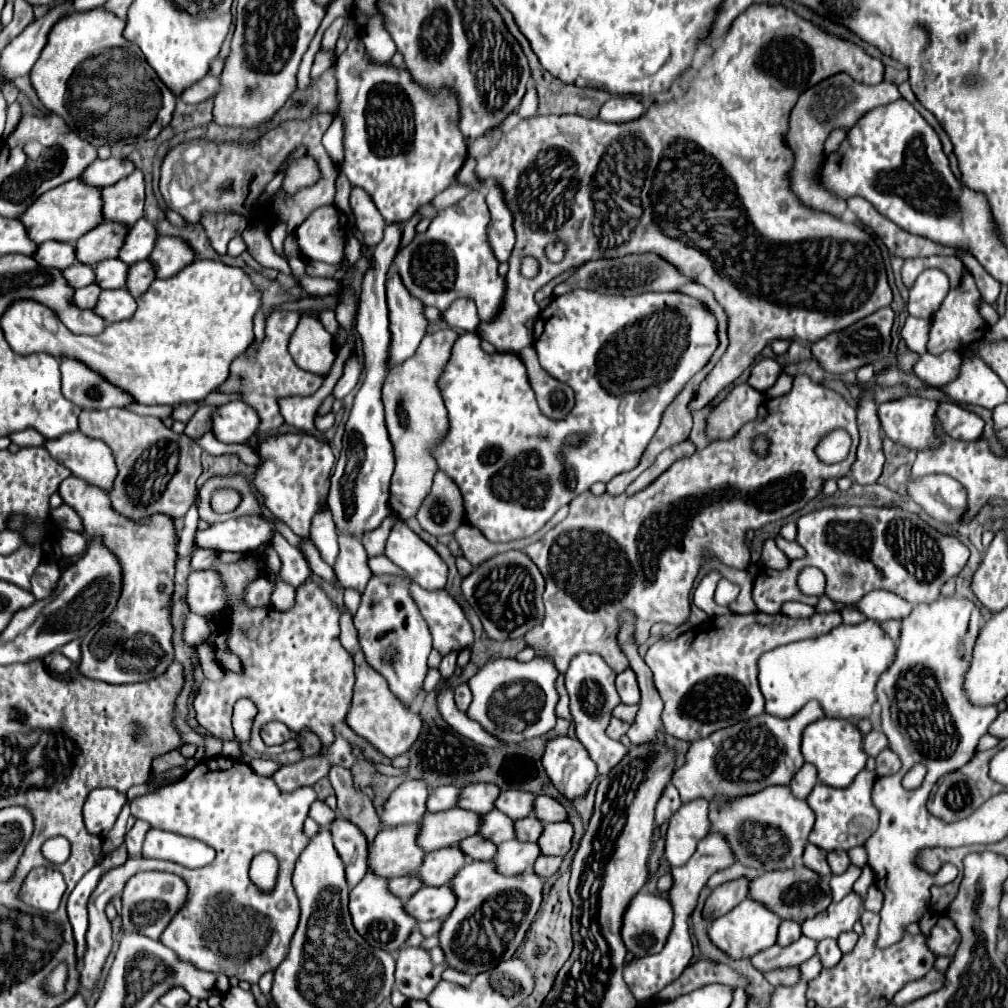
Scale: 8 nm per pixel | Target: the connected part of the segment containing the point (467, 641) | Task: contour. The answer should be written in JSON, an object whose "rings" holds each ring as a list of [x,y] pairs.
{"rings":[[[410,583],[412,599],[416,601],[424,621],[432,633],[432,647],[444,655],[448,651],[470,649],[474,641],[474,629],[462,607],[446,589],[426,591],[420,585]]]}

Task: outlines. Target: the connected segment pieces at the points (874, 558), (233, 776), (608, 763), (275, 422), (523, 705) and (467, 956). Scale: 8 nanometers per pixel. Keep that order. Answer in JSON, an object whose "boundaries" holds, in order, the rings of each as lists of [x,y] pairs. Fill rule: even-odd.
{"boundaries":[[[[824,507],[818,511],[810,511],[798,519],[796,543],[804,547],[804,551],[806,551],[804,559],[792,559],[784,571],[774,571],[774,569],[760,571],[758,577],[754,579],[752,599],[760,613],[774,615],[784,601],[802,601],[808,605],[816,605],[818,597],[804,595],[796,585],[796,577],[798,577],[800,569],[808,567],[808,565],[820,567],[820,571],[826,577],[826,595],[832,601],[852,605],[870,591],[886,589],[912,605],[932,603],[940,597],[940,587],[950,577],[958,575],[970,557],[968,547],[958,537],[940,533],[938,529],[934,529],[926,521],[922,521],[916,513],[896,509],[896,507],[864,507],[864,509],[860,509],[860,507]]],[[[230,757],[204,759],[178,783],[134,799],[130,809],[138,819],[152,828],[174,831],[210,845],[216,851],[216,859],[200,869],[188,869],[160,859],[126,859],[124,865],[106,871],[88,901],[88,949],[80,969],[80,985],[86,991],[94,989],[112,949],[112,929],[104,915],[104,907],[138,871],[176,873],[188,885],[184,909],[172,917],[160,935],[160,941],[172,949],[180,961],[188,961],[202,971],[238,977],[250,985],[258,983],[264,973],[274,971],[288,955],[290,939],[300,917],[298,899],[292,887],[292,869],[310,843],[310,837],[304,835],[304,821],[308,817],[308,807],[314,801],[316,793],[312,787],[300,787],[286,793],[278,789],[270,777],[256,775],[250,765]],[[262,851],[274,853],[280,861],[278,883],[270,895],[260,893],[248,877],[252,857]]],[[[580,653],[570,661],[570,669],[564,681],[566,691],[570,695],[570,715],[572,715],[576,737],[588,749],[590,757],[598,765],[600,775],[606,775],[628,753],[628,749],[620,741],[612,741],[606,735],[606,727],[612,719],[612,711],[620,703],[620,697],[614,687],[614,679],[616,673],[606,665],[606,661],[600,655]]],[[[274,311],[266,319],[266,337],[260,343],[254,341],[240,357],[236,357],[232,361],[228,381],[224,381],[224,385],[220,385],[220,389],[218,389],[220,393],[238,393],[244,403],[248,403],[248,405],[252,405],[252,409],[256,409],[256,413],[260,417],[260,425],[258,425],[256,435],[276,431],[280,425],[284,425],[280,409],[278,409],[278,399],[292,397],[292,395],[312,395],[320,389],[320,385],[324,381],[324,377],[320,377],[316,373],[310,373],[310,371],[304,371],[292,361],[292,355],[288,353],[288,337],[294,333],[294,329],[296,329],[296,313],[294,311]]],[[[540,657],[528,663],[520,663],[516,659],[490,661],[468,681],[474,695],[468,713],[472,721],[484,725],[484,729],[492,733],[502,745],[522,743],[526,739],[540,737],[556,725],[554,713],[554,707],[558,703],[558,693],[554,689],[556,677],[558,671],[554,663]]],[[[470,861],[456,873],[450,887],[456,895],[456,907],[438,933],[448,967],[476,977],[500,961],[512,959],[540,907],[542,879],[532,871],[504,877],[494,871],[490,861]]]]}

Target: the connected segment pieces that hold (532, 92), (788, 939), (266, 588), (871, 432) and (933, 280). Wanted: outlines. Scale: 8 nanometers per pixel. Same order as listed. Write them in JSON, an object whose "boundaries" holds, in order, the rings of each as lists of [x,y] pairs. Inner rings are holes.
{"boundaries":[[[[530,85],[520,107],[518,107],[518,117],[520,119],[526,119],[526,117],[532,117],[536,113],[536,107],[538,107],[538,97],[536,97],[536,89]]],[[[782,921],[780,929],[778,929],[778,941],[776,943],[780,947],[786,947],[786,945],[794,943],[800,935],[802,935],[802,931],[800,931],[798,923],[794,923],[794,921]]],[[[258,577],[246,589],[246,601],[250,607],[270,605],[270,595],[272,595],[272,583],[266,577]]],[[[862,393],[862,401],[858,405],[858,431],[860,431],[860,445],[856,451],[856,461],[852,465],[852,481],[860,485],[876,483],[882,475],[884,453],[882,453],[882,439],[880,439],[880,421],[876,413],[876,403],[870,393]]],[[[941,269],[923,271],[910,289],[908,313],[912,317],[930,319],[948,295],[949,285],[949,279]]]]}

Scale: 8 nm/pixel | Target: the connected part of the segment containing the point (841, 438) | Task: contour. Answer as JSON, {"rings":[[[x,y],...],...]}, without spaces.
{"rings":[[[838,429],[828,433],[820,441],[820,445],[816,447],[816,453],[824,463],[838,463],[848,455],[848,449],[850,449],[850,435]]]}

